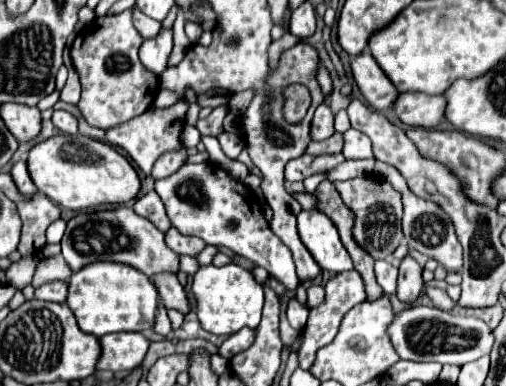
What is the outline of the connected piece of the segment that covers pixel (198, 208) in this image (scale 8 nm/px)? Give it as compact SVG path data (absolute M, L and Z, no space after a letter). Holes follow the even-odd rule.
M211 161L185 163L171 177L155 181L155 191L167 209L171 225L183 235L195 235L207 245L225 245L251 263L267 269L267 273L283 283L285 289L291 291L297 288L299 279L289 247L285 247L269 229L257 195L251 193L241 181L235 181L227 171ZM231 221L237 223L235 229L229 227Z

